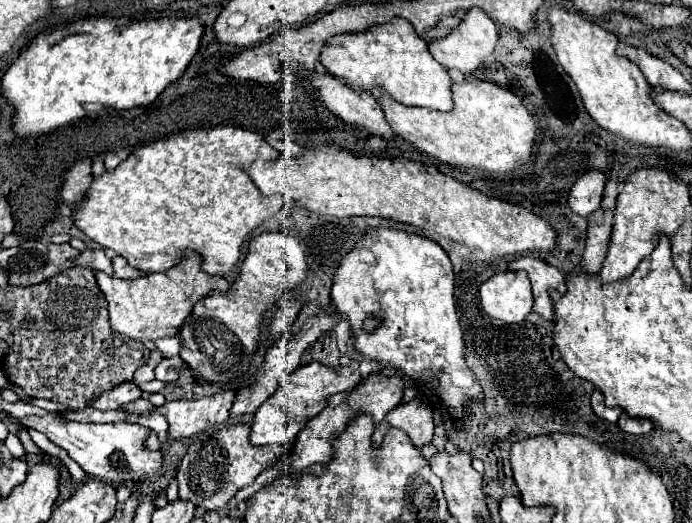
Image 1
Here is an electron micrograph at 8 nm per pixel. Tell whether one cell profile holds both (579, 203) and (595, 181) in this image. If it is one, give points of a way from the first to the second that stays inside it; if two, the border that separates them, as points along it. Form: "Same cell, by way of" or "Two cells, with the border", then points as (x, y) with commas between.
Same cell, by way of (592, 206)

